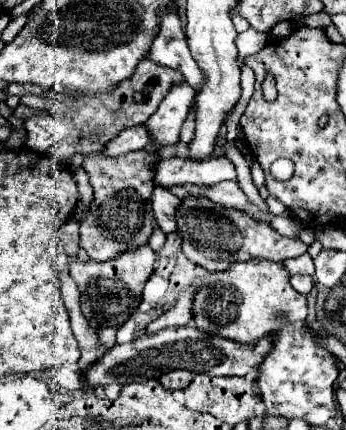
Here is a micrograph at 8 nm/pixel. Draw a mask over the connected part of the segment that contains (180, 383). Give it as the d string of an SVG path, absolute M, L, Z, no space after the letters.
M170 370L160 376L160 384L166 390L176 390L176 388L186 388L192 380L192 374L188 370Z

